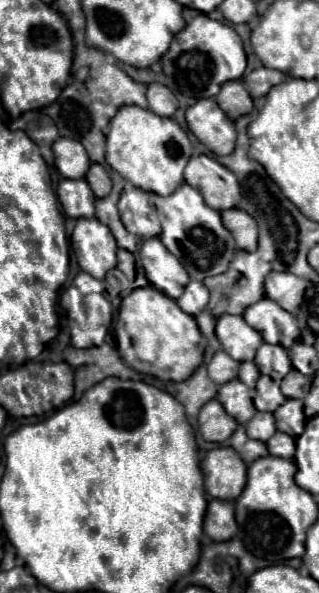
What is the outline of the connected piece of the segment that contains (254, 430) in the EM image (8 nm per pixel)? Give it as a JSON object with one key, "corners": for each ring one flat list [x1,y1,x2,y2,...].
{"corners":[[256,413,246,425,246,435,250,439,258,439,258,441,268,441,274,433,276,433,276,427,274,427,274,415,272,413]]}

